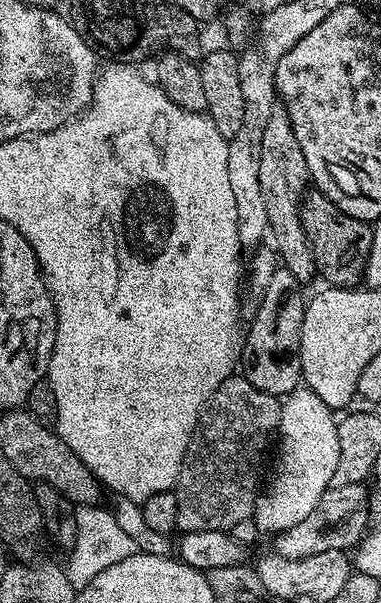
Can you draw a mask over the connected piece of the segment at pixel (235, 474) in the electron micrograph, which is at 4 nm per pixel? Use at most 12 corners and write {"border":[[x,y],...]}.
{"border":[[229,376],[175,480],[183,533],[252,520],[280,398]]}

